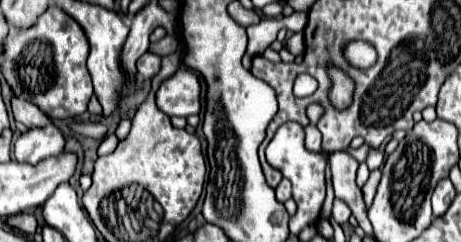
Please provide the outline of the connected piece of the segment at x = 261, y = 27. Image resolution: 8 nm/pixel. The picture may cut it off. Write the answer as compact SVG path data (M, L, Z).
M262 18L258 24L248 26L248 42L252 48L248 48L250 56L262 56L262 52L276 40L278 30L284 26L282 18Z

